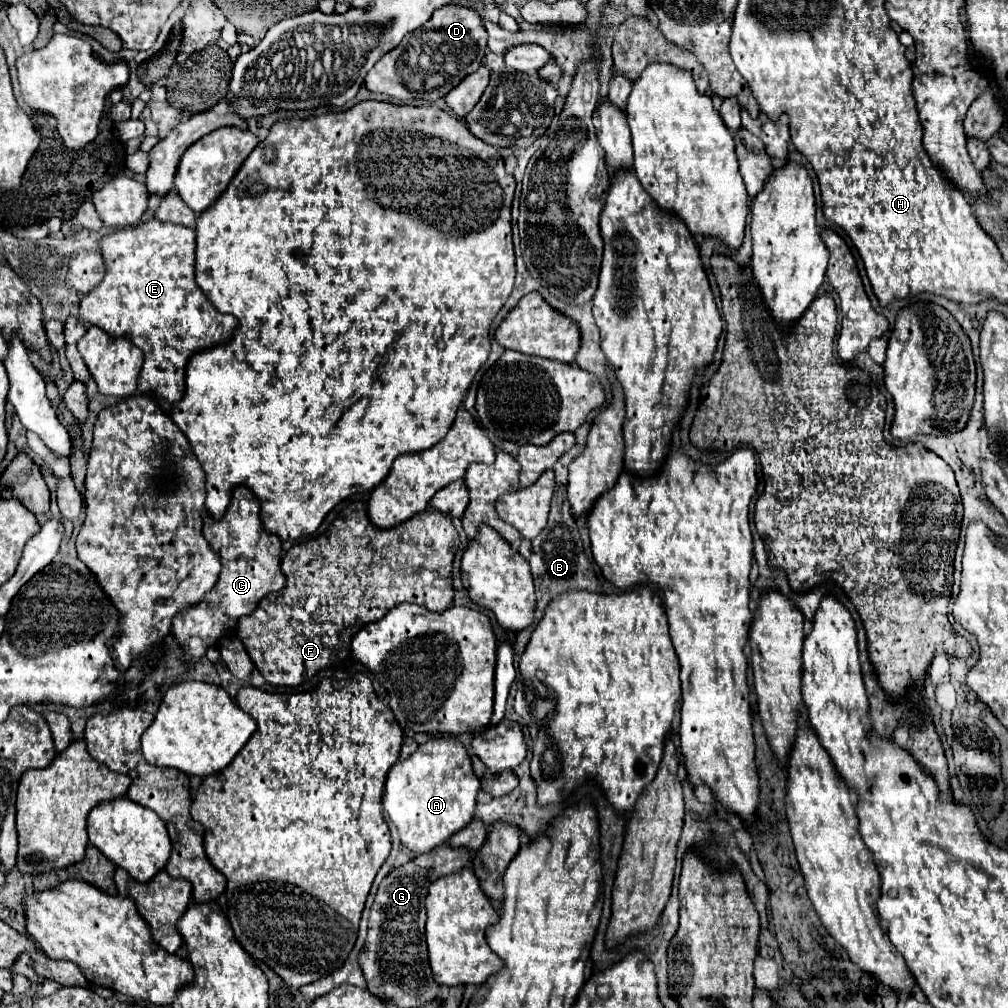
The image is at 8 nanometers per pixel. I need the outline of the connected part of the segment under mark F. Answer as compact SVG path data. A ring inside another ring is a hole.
M352 496L344 502L338 518L324 534L300 542L286 552L284 590L268 594L254 614L238 620L238 638L262 676L274 686L290 686L290 674L294 678L298 674L310 678L326 668L342 666L350 658L350 638L354 638L362 626L384 618L390 608L410 602L426 606L430 612L444 612L452 604L452 560L456 546L458 532L452 520L438 510L426 508L404 524L390 530L378 530L366 516L364 496ZM426 570L436 574L424 576L422 572Z

